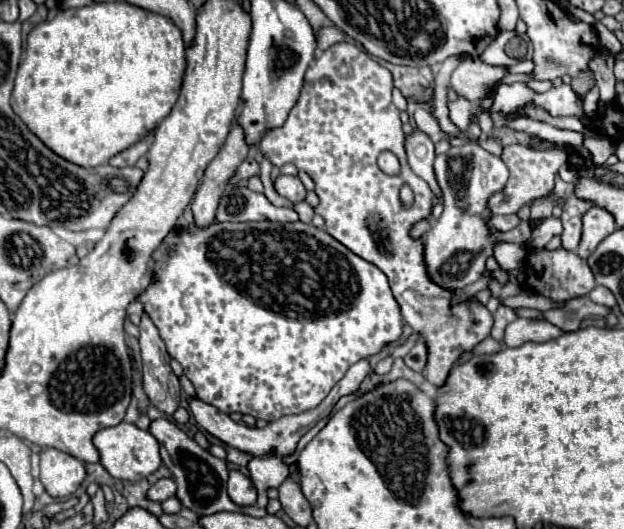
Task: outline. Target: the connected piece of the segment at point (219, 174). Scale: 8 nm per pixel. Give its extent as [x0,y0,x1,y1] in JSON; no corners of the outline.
[190,123,248,227]

